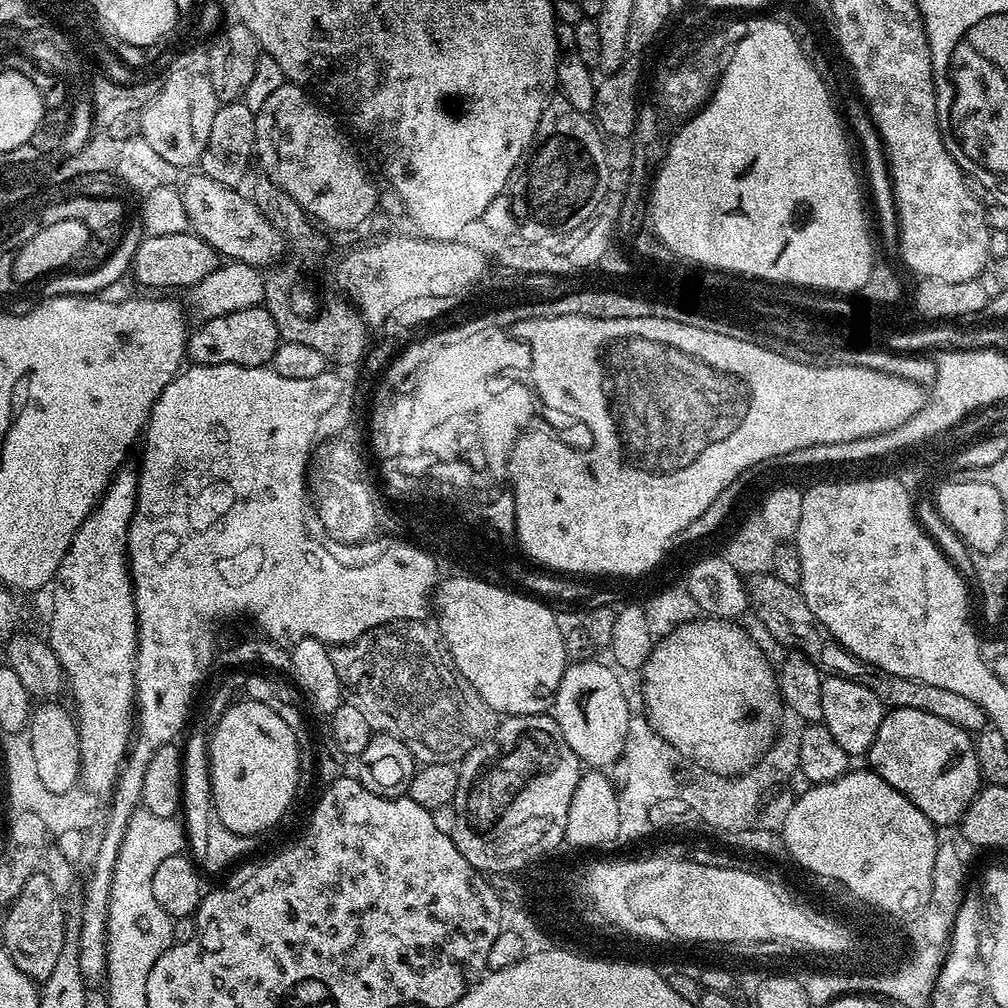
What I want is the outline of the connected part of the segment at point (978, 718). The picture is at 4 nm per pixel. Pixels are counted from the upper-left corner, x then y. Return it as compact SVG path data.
M848 654L843 657L843 675L850 676L860 684L865 684L883 702L885 709L905 708L906 710L926 710L926 714L934 714L934 718L942 718L958 726L969 734L976 734L985 727L986 717L978 702L970 702L962 694L946 690L943 686L930 686L930 682L918 682L918 678L902 678L902 674L890 674L873 664L858 662L856 657Z

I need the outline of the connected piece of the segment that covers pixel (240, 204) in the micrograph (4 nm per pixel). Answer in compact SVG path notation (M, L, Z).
M203 174L195 175L186 182L184 180L178 188L188 228L201 236L221 257L237 260L240 263L237 265L258 269L275 265L286 252L286 244L277 225L267 215L263 216L259 206L247 200L240 190L222 186L222 182L214 182L214 178Z

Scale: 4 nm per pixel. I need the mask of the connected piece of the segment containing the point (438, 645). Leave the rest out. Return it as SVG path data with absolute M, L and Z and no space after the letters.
M395 620L383 624L348 644L335 645L332 657L347 703L358 706L366 722L370 722L373 733L401 740L412 751L413 760L421 765L459 765L464 756L474 750L474 746L496 731L497 712L482 702L478 690L474 690L457 670L447 647L431 623L424 620Z

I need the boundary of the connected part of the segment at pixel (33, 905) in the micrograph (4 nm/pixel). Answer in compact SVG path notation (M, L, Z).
M37 874L32 878L31 884L27 884L27 888L23 890L19 904L16 904L8 920L8 944L11 945L12 955L19 965L18 970L22 970L22 974L34 981L42 982L50 978L58 962L58 954L62 954L66 908L62 898L54 892L50 879L41 880Z

